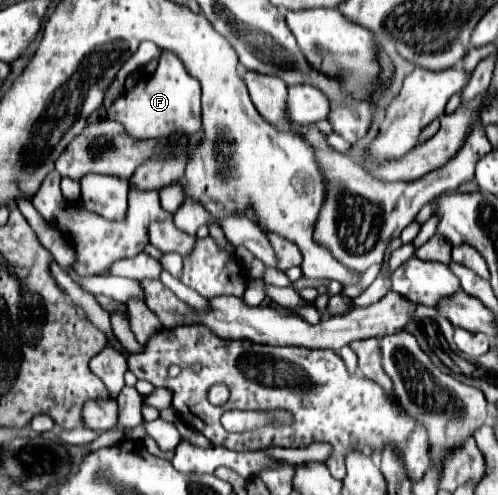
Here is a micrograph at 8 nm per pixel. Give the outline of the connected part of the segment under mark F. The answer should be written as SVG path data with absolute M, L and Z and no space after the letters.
M164 51L158 69L140 79L132 91L120 95L108 109L108 117L122 123L124 131L134 139L164 139L176 131L196 133L200 131L200 83L186 73L174 53Z

